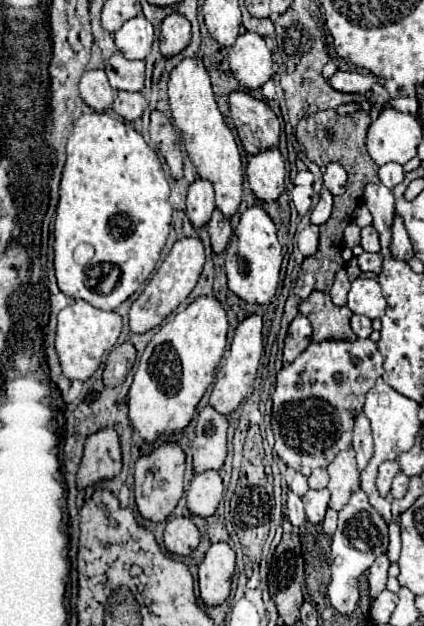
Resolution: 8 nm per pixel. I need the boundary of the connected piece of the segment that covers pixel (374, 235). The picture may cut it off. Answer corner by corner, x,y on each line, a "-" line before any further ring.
364,226
362,228
362,242
360,246
366,252
380,252
380,240
378,240
378,232
374,226

